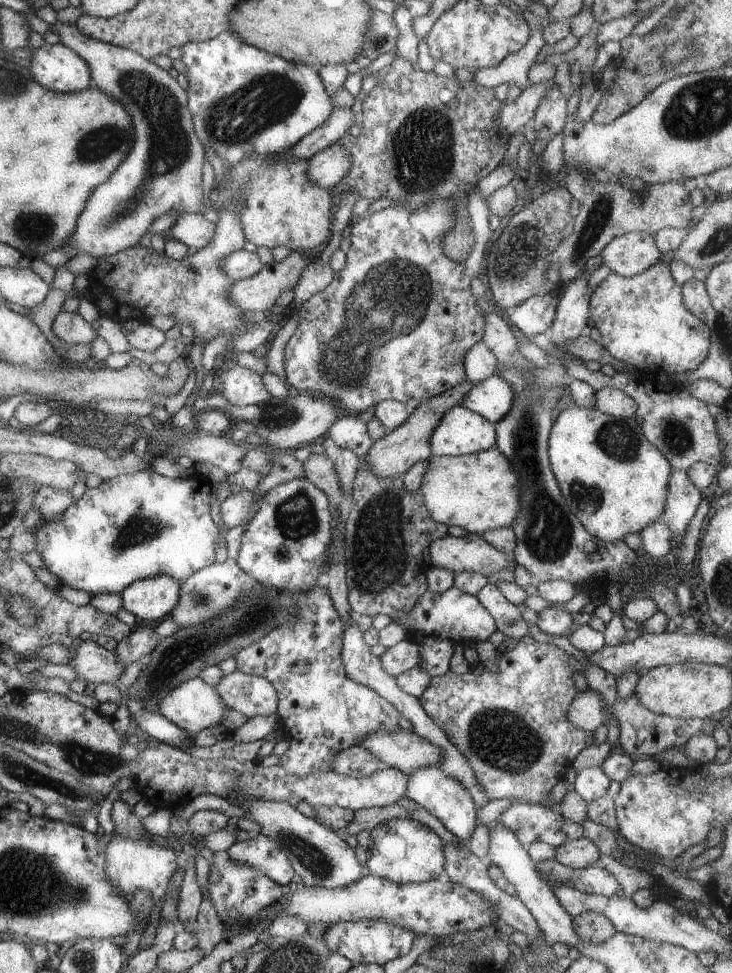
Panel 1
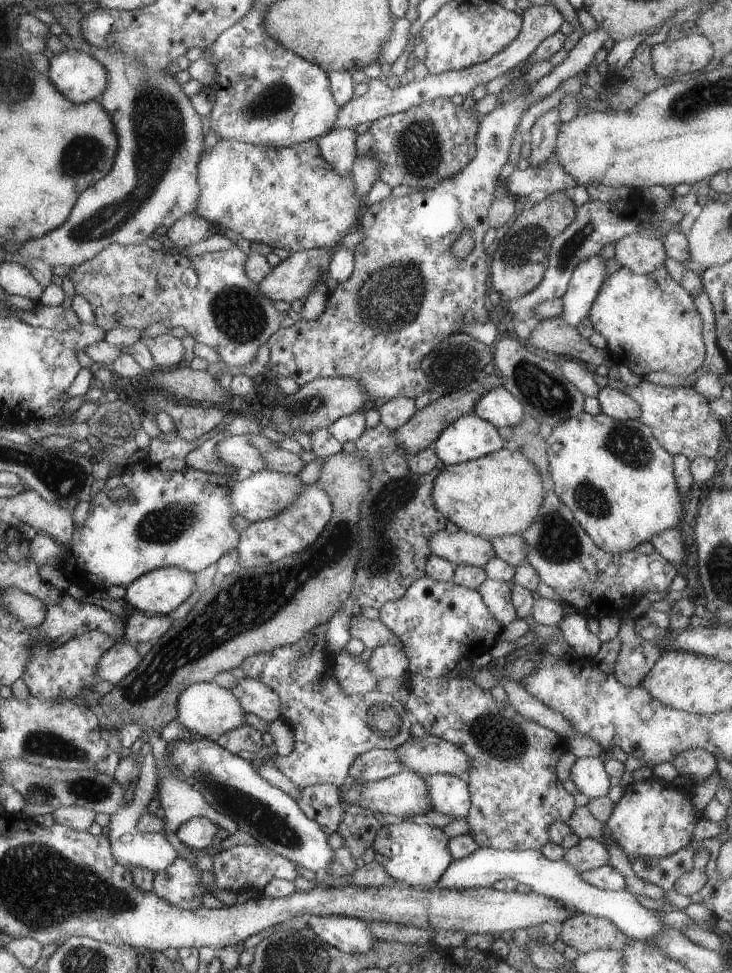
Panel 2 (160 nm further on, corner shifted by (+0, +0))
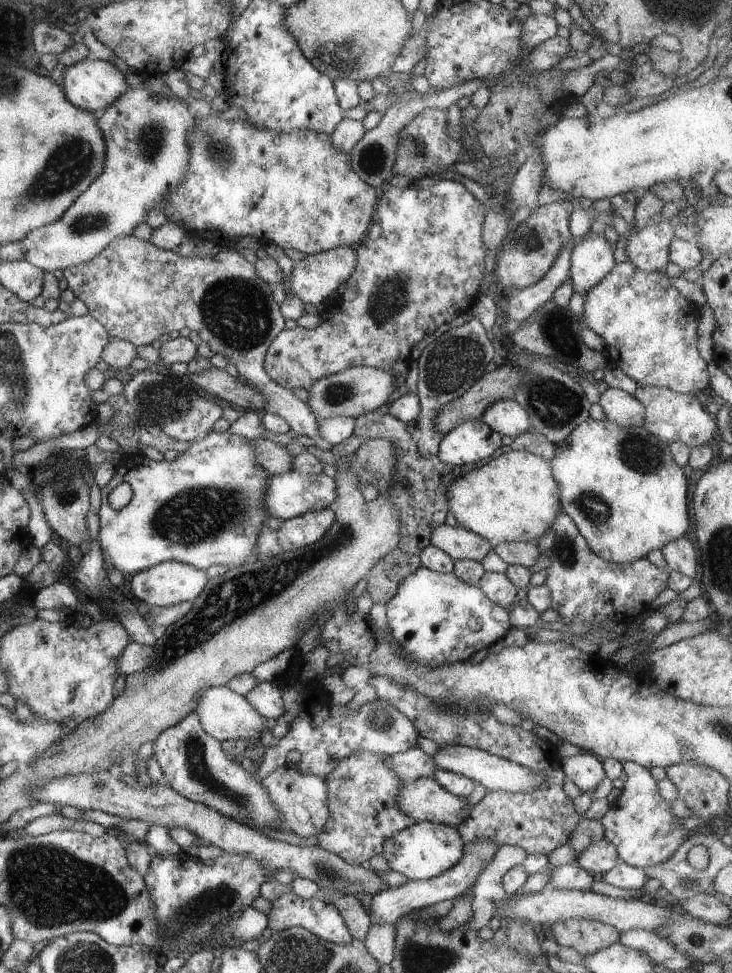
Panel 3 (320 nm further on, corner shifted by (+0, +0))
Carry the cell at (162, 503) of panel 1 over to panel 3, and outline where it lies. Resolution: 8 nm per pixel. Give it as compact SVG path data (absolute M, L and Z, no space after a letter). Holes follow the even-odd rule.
M227 431L209 432L202 440L187 444L172 462L165 459L154 462L137 452L125 454L116 466L116 474L101 489L102 506L98 512L98 542L106 572L116 569L124 576L132 576L167 561L182 562L206 571L213 565L235 568L258 558L256 540L264 529L264 522L270 519L266 512L266 484L271 475L256 462L252 440ZM122 482L130 484L134 496L128 506L115 510L108 503L108 494Z

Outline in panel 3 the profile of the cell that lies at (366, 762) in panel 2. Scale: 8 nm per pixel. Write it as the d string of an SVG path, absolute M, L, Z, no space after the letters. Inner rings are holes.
M417 747L388 756L386 766L394 770L396 776L403 782L411 782L418 778L431 778L434 770L437 770L430 755Z

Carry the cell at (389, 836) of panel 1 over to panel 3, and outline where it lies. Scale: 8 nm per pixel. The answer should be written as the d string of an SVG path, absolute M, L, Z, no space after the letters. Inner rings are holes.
M422 821L415 822L405 830L394 832L394 835L384 842L382 856L387 860L390 871L404 874L409 880L428 880L453 868L454 864L465 856L464 846L464 840L455 827Z

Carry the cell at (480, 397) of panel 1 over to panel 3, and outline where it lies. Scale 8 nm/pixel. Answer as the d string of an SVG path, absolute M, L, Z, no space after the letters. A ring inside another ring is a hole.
M512 399L494 402L490 408L484 410L481 420L500 436L510 438L521 436L531 424L528 412Z

